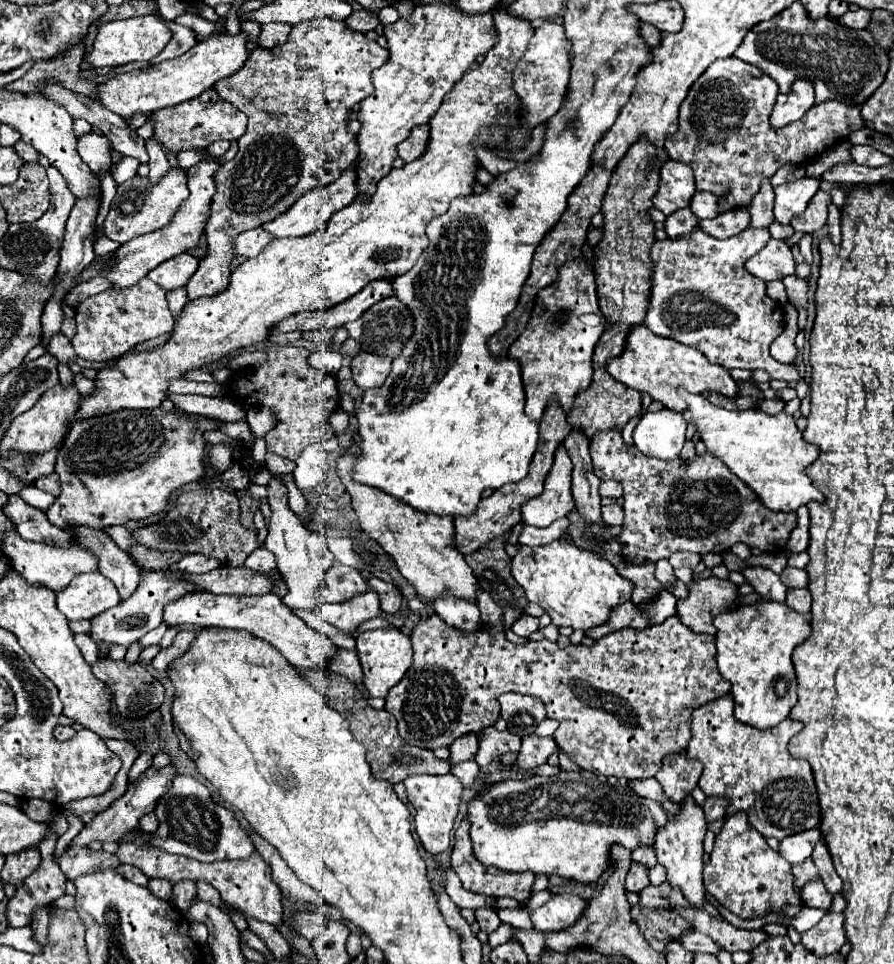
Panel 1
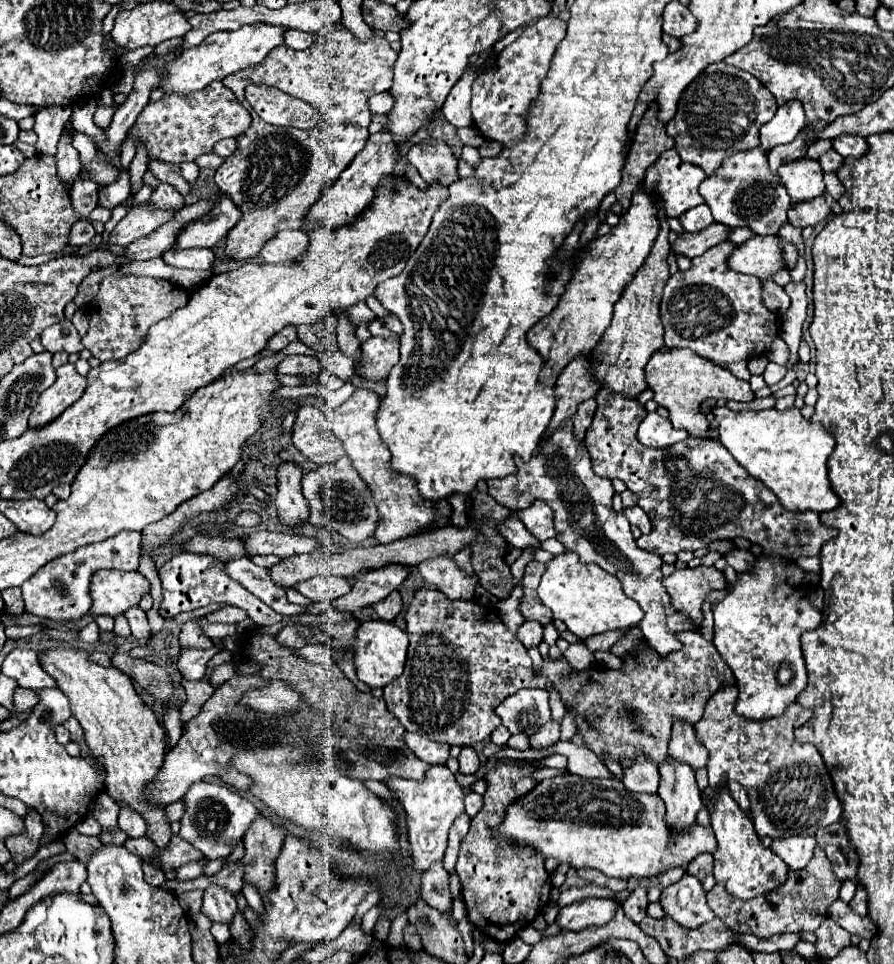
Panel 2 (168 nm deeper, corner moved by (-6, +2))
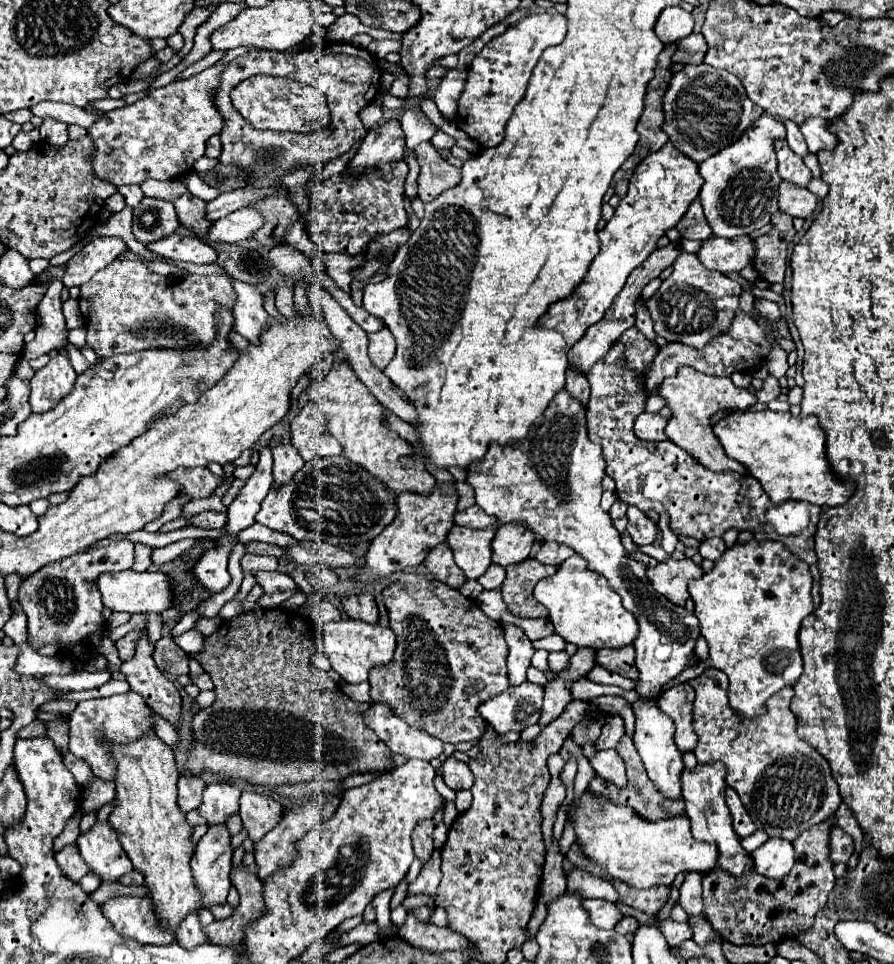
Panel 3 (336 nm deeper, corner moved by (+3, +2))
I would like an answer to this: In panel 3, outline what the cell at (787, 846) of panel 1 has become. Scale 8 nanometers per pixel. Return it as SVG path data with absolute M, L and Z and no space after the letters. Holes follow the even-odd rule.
M768 839L750 855L754 859L754 871L772 879L786 877L794 865L794 847L786 839Z

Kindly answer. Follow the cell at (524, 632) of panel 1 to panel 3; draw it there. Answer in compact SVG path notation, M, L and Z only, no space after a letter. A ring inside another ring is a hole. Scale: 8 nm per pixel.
M504 625L506 643L508 643L508 681L510 685L520 685L526 681L526 671L534 655L532 641L516 625Z

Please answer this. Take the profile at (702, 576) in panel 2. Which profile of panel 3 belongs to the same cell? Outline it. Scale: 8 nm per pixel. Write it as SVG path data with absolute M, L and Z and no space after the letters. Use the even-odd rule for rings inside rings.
M688 557L660 561L656 567L646 569L646 577L652 587L674 605L688 601L688 581L702 577L702 569Z

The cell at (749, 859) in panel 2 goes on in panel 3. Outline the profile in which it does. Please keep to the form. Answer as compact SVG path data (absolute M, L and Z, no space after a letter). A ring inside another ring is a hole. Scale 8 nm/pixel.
M712 761L712 763L698 763L694 769L684 769L682 771L682 799L686 803L686 815L692 823L692 835L696 839L708 841L708 843L716 843L718 845L718 853L720 853L720 861L718 865L726 871L730 871L730 875L738 877L742 875L742 871L752 869L754 861L752 857L742 849L738 835L732 829L732 817L730 811L724 803L724 791L726 791L726 781L724 781L724 765L722 761Z

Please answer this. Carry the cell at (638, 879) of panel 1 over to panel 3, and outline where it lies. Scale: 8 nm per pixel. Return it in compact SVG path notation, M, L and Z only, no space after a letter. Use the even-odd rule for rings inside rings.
M624 917L618 925L616 925L616 933L620 933L620 935L624 935L628 941L632 941L632 937L634 937L634 933L636 933L636 929L638 929L638 921L634 919L634 917Z

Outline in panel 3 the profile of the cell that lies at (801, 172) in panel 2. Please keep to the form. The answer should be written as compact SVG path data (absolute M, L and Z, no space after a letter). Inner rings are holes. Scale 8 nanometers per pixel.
M784 139L776 141L776 157L778 157L778 173L782 179L800 187L808 185L808 181L812 179L810 169L804 165L802 157L788 147Z

